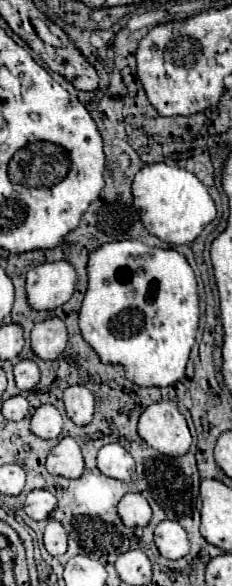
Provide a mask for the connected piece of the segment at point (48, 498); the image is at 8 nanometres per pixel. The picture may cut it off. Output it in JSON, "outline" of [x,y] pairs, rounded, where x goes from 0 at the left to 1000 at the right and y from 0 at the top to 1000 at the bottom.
{"outline":[[[138,836],[103,857],[103,874],[138,887],[198,887],[233,867],[241,867],[241,846],[207,836]]]}

